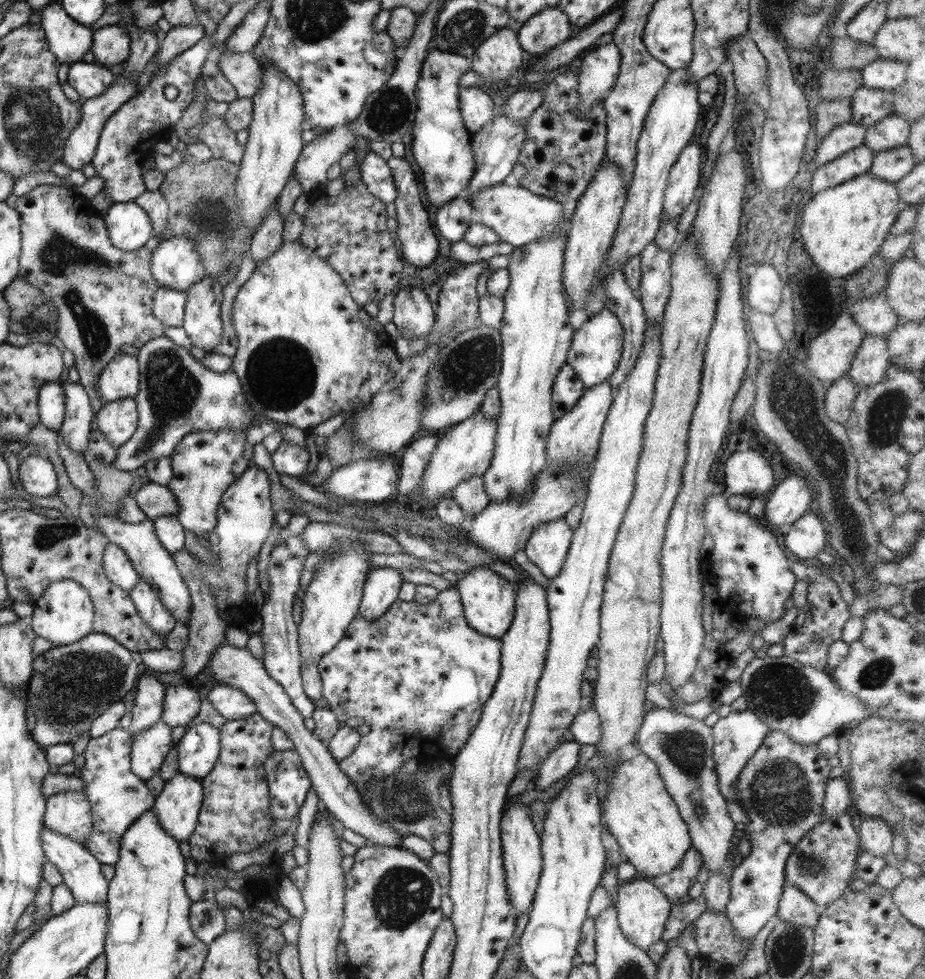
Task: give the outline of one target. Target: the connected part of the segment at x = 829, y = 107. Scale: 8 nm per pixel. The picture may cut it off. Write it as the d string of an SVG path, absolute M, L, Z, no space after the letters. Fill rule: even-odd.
M850 98L820 100L815 107L815 132L819 140L827 136L835 126L850 122L852 112Z

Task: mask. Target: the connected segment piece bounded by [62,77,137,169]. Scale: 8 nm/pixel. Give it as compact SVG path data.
M116 78L105 88L105 92L97 96L97 98L89 98L81 101L81 116L77 126L71 130L67 137L67 142L63 145L63 164L67 168L80 169L83 164L89 164L101 134L102 126L109 119L109 115L117 111L123 103L127 102L137 93L137 78L135 80L123 80Z

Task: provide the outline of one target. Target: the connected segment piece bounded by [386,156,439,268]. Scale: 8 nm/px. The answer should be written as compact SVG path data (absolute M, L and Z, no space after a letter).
M393 156L386 160L386 165L390 171L390 176L393 179L393 184L396 190L396 198L394 199L394 208L396 216L396 232L397 240L401 244L401 256L417 268L423 268L427 264L433 262L433 258L437 256L437 236L433 232L433 227L429 223L429 216L423 204L419 200L419 192L415 186L413 170L403 158L395 158Z

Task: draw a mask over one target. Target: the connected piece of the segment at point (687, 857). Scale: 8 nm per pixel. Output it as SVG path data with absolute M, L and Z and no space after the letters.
M689 847L677 867L673 867L673 870L667 874L651 877L648 880L665 896L665 899L677 904L679 898L688 894L691 884L696 882L701 860L700 854L693 847Z

